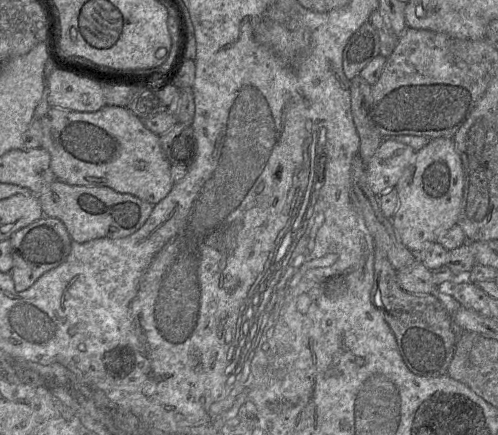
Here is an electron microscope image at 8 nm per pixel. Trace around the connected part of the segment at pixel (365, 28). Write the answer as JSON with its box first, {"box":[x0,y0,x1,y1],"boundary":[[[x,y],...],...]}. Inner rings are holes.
{"box":[343,22,379,82],"boundary":[[[367,22],[352,35],[344,49],[343,71],[346,78],[351,82],[379,55],[379,35],[372,24]]]}

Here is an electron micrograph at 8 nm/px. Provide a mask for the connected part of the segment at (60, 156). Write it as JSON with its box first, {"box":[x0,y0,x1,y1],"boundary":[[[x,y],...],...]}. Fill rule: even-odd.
{"box":[40,105,173,204],"boundary":[[[105,105],[95,112],[50,107],[40,119],[42,145],[50,154],[57,180],[70,185],[107,186],[119,193],[157,204],[173,186],[171,164],[165,158],[160,136],[145,127],[127,107]]]}

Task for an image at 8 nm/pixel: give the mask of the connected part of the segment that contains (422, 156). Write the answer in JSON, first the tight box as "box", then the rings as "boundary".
{"box":[391,138,464,255],"boundary":[[[439,138],[416,152],[396,186],[399,206],[391,219],[401,242],[415,255],[457,224],[464,190],[464,174],[453,138]]]}

